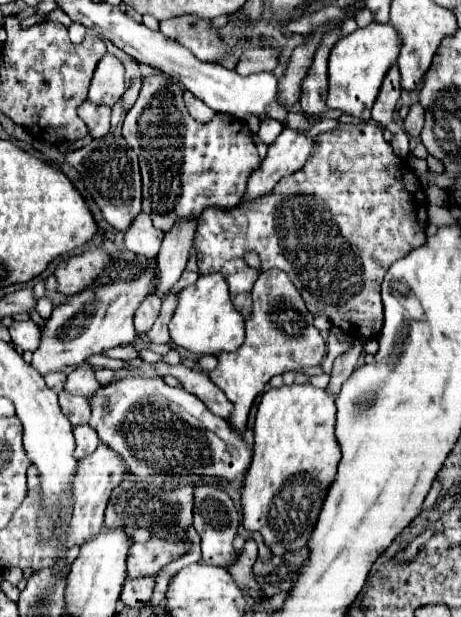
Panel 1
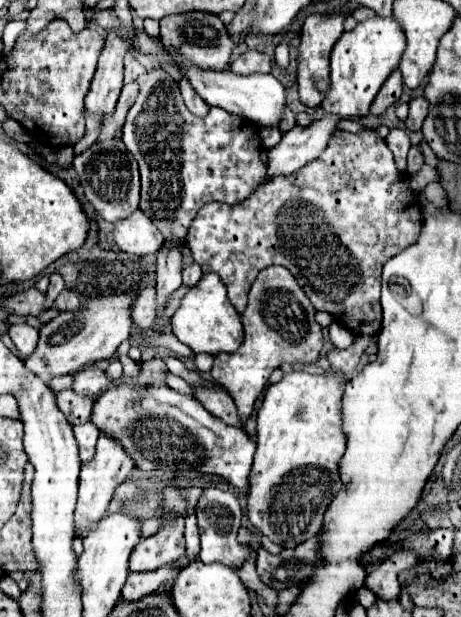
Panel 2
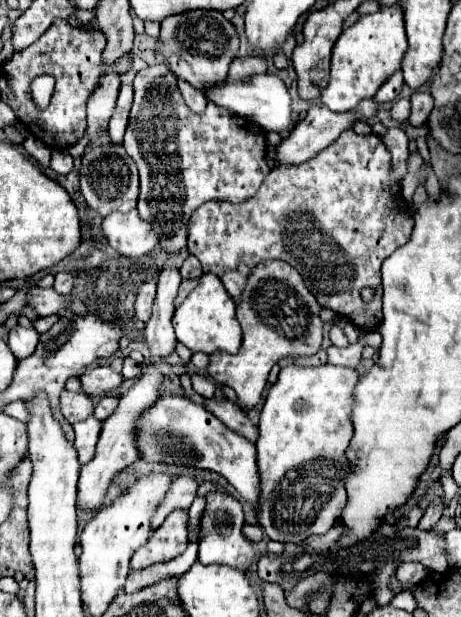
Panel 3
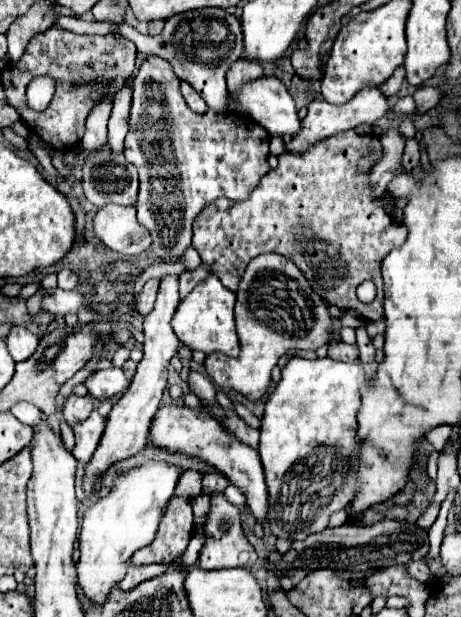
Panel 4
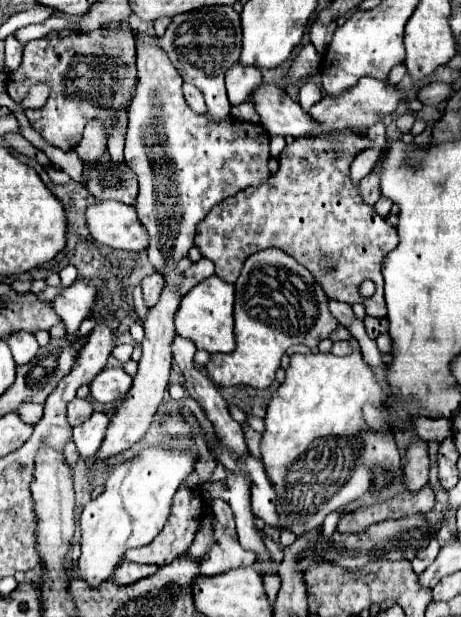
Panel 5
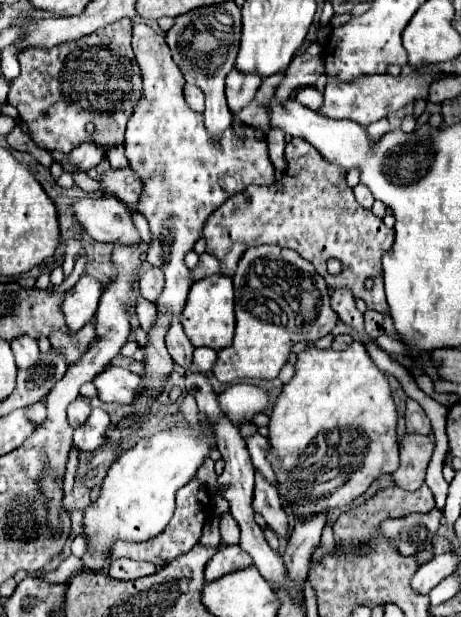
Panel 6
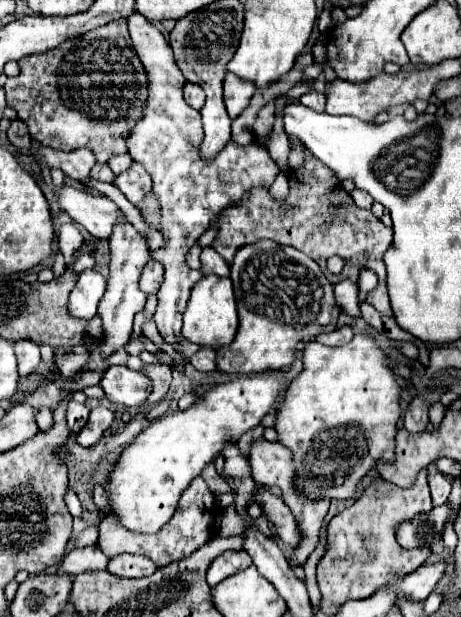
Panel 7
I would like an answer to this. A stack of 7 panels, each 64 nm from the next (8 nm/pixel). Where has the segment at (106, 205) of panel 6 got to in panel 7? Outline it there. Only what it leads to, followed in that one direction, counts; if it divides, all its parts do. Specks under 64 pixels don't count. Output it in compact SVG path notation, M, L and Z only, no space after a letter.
M64 186L60 204L74 222L82 224L94 238L100 240L108 240L112 236L112 228L126 222L124 212L106 196L92 196L84 190Z

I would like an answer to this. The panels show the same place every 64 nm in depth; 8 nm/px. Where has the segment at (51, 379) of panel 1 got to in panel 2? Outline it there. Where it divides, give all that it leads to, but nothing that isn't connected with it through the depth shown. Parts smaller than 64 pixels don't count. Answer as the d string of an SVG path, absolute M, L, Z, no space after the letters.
M72 375L58 376L50 381L49 387L57 394L60 390L71 389L73 382Z

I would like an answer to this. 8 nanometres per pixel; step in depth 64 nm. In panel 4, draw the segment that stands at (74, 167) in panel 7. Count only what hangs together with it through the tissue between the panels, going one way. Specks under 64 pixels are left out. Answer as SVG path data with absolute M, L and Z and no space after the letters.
M106 94L104 98L100 98L98 102L94 102L88 120L86 120L86 132L82 138L82 146L84 152L96 152L106 144L106 124L110 118L110 110L112 110L112 94Z

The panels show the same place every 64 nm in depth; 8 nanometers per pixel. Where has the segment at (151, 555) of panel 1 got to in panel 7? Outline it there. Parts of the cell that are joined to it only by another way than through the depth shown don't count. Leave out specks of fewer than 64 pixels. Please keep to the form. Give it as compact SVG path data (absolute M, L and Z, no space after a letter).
M196 476L190 486L182 492L182 498L178 502L176 514L172 516L172 520L156 534L132 534L124 528L120 528L114 520L114 516L106 516L100 522L100 538L98 538L98 548L108 556L118 556L118 554L140 554L150 558L158 568L166 566L174 560L180 560L184 556L190 556L194 550L198 550L202 544L206 544L210 540L212 528L214 528L214 520L218 516L220 508L216 504L216 496L208 490L206 482Z

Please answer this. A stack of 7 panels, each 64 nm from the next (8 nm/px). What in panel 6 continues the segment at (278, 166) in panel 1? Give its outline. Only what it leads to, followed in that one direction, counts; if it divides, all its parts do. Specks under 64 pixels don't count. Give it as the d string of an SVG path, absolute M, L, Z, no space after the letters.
M382 74L382 76L364 76L362 80L356 82L338 82L334 78L328 80L326 90L324 90L324 104L318 108L318 112L322 116L334 118L334 120L354 120L360 126L368 126L380 118L386 116L386 112L396 112L398 108L404 108L406 104L410 104L416 98L426 98L428 94L428 86L430 86L432 78L430 76L390 76L390 74Z

